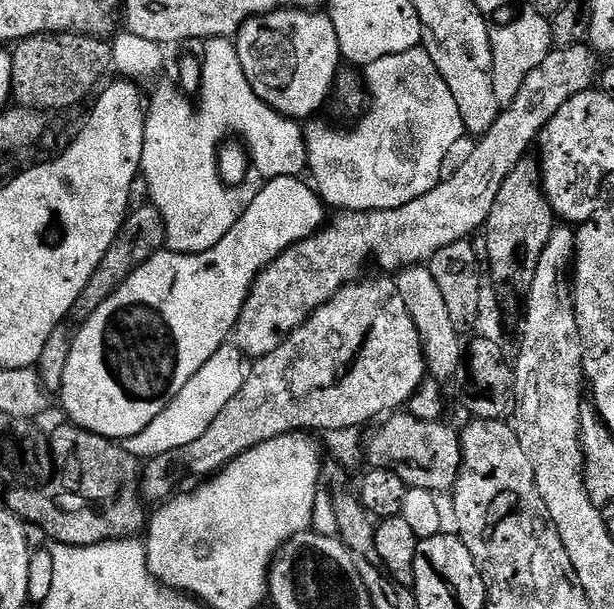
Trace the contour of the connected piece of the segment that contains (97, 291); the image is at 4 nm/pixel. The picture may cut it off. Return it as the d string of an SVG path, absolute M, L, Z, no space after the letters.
M153 206L146 207L139 209L136 207L128 215L123 229L119 231L119 237L113 242L113 246L97 266L93 278L85 286L78 304L73 309L74 315L76 317L79 315L80 321L88 320L140 266L148 264L157 253L164 251L167 231L163 225L161 214Z

